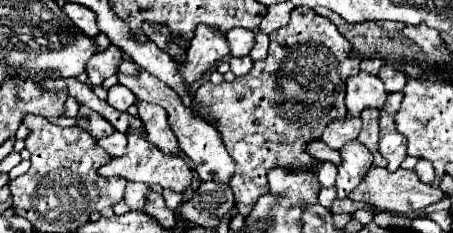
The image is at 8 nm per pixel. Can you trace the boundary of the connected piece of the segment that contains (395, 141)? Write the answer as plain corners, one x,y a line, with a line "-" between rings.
389,92
387,94
387,102
381,108
379,152
387,160
387,170
389,172
395,172
399,168
399,164
407,158
405,136
397,132
395,118
393,118
397,114
399,106
401,106
401,100
403,100
403,92

